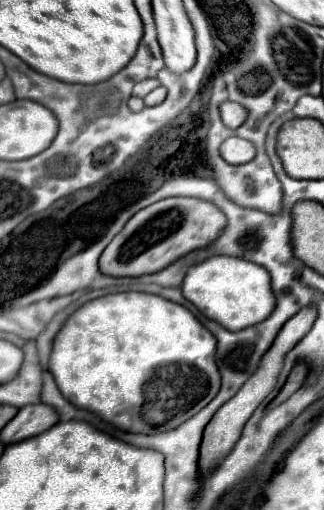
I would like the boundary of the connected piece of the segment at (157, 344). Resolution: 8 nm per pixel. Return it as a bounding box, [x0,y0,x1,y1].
[50,293,220,435]

